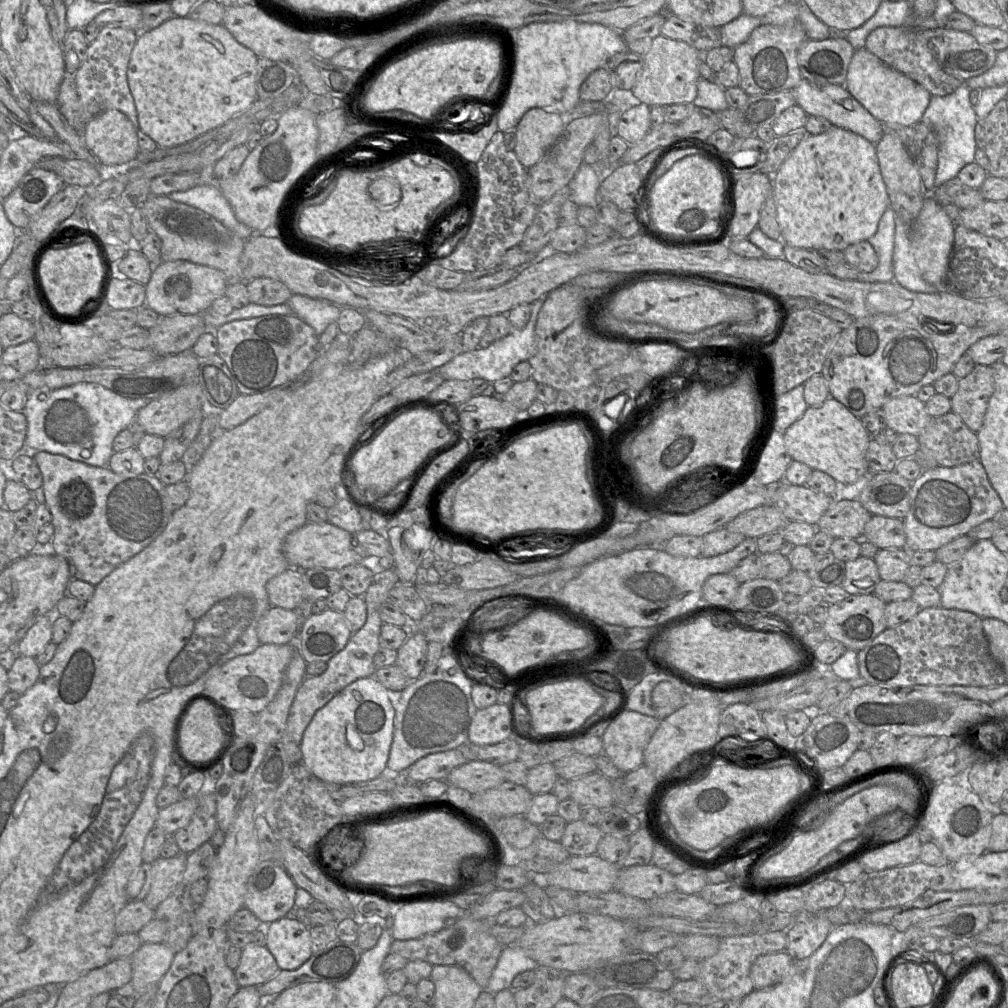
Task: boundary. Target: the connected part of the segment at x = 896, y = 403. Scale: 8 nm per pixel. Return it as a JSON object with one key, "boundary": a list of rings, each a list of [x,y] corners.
{"boundary":[[[916,396],[893,398],[883,405],[882,410],[887,428],[898,434],[911,434],[917,437],[931,419],[925,403]]]}

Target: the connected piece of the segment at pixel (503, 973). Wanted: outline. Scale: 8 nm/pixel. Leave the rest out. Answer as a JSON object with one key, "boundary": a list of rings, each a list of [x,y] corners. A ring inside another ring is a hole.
{"boundary":[[[517,945],[504,946],[487,986],[492,994],[511,988],[516,975],[526,970],[535,970],[537,962],[528,957]]]}

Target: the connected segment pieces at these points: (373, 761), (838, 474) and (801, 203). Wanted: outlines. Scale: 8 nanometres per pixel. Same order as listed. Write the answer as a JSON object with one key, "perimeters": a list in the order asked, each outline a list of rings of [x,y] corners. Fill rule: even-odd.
{"perimeters":[[[[373,676],[358,679],[314,714],[300,743],[302,764],[324,783],[351,784],[375,779],[387,767],[394,718],[388,690]]],[[[829,396],[821,406],[808,406],[804,414],[792,423],[784,432],[784,444],[793,460],[808,465],[813,470],[820,470],[834,478],[841,488],[841,493],[848,493],[868,477],[866,453],[870,433],[865,429],[860,418],[852,414],[841,402]]],[[[834,125],[823,133],[804,136],[772,176],[772,195],[782,241],[805,249],[843,251],[851,244],[868,240],[877,231],[880,218],[890,206],[875,144]]]]}

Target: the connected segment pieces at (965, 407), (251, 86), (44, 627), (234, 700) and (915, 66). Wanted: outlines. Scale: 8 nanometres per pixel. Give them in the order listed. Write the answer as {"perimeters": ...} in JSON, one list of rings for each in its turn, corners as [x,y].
{"perimeters":[[[[975,365],[967,376],[959,379],[958,390],[951,397],[951,411],[977,433],[994,391],[994,370],[991,365]]],[[[173,16],[159,26],[148,31],[141,31],[131,52],[127,69],[128,86],[134,99],[140,129],[154,140],[159,148],[171,148],[185,144],[200,135],[220,127],[229,119],[248,109],[257,99],[256,92],[256,54],[240,42],[221,24],[211,24],[187,16]]],[[[55,614],[40,616],[15,646],[21,656],[37,657],[52,640],[52,620]]],[[[261,644],[249,654],[234,657],[216,669],[207,679],[203,691],[197,692],[221,707],[233,710],[262,711],[275,697],[284,672],[292,658],[293,646],[287,644]]],[[[876,28],[868,35],[865,47],[883,63],[923,86],[931,95],[946,96],[954,92],[963,84],[963,81],[946,74],[940,68],[929,47],[921,41],[921,35],[917,33],[916,28]]]]}

